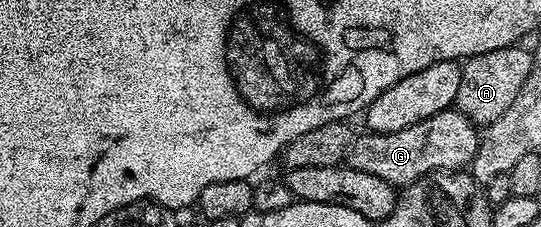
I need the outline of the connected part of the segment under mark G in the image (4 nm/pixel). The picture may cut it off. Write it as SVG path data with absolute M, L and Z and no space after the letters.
M455 110L439 112L394 134L365 131L363 135L357 135L353 139L352 149L346 157L348 167L362 170L365 174L375 174L378 178L386 178L386 182L397 186L413 184L418 178L428 176L431 172L467 169L480 145L477 125Z

